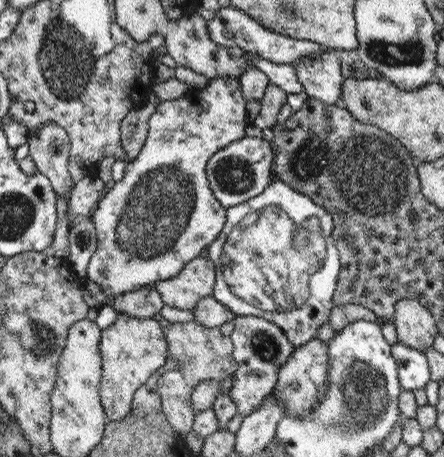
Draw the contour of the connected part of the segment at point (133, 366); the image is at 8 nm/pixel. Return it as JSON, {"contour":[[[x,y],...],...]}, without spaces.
{"contour":[[[118,312],[114,324],[100,332],[100,358],[102,358],[102,378],[100,378],[100,404],[104,408],[106,420],[118,422],[130,416],[134,406],[134,394],[146,380],[166,364],[168,342],[166,330],[152,318],[130,316],[128,312]]]}

